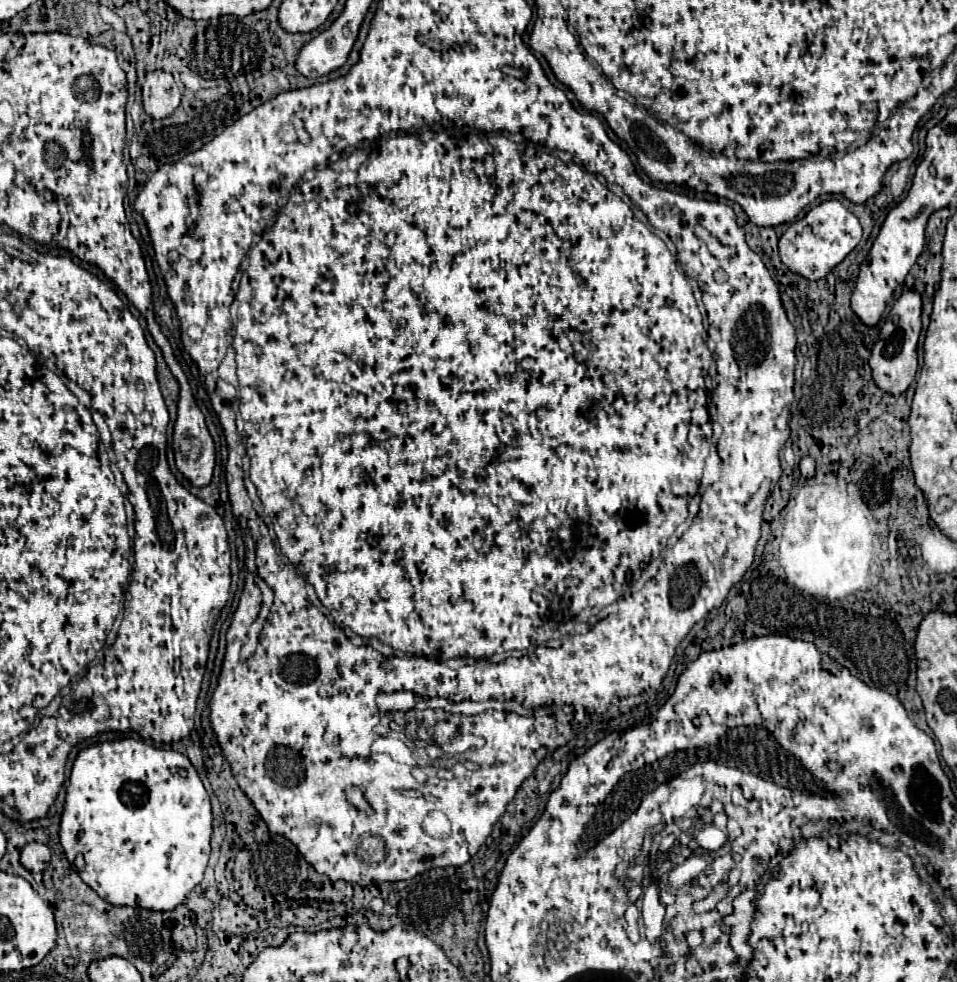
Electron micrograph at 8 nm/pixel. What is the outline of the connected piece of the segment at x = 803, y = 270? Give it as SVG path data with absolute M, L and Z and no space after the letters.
M823 201L813 207L803 219L789 225L779 239L779 255L785 267L811 281L825 277L835 265L839 265L861 241L861 225L857 217L847 211L839 201Z

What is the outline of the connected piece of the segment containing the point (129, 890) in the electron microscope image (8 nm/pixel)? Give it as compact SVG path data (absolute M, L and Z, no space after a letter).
M123 737L123 739L115 739L115 741L105 741L105 743L97 743L91 745L87 749L81 749L71 775L69 775L69 787L67 787L67 797L65 797L65 805L63 805L63 813L61 813L61 827L59 827L59 839L63 845L63 851L67 855L67 859L73 863L77 853L85 855L85 871L81 873L81 879L105 901L109 901L111 905L129 905L129 907L143 907L143 909L151 909L151 911L173 911L177 905L185 903L187 895L201 883L207 861L209 861L209 839L211 839L211 803L209 803L209 793L205 791L197 769L191 765L191 761L187 759L187 755L177 753L177 751L167 751L167 749L157 749L149 743L145 743L143 739L133 739L133 737Z

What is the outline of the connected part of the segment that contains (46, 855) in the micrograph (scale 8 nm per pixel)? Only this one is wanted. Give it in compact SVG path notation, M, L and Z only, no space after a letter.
M33 841L21 849L21 865L31 873L41 873L49 865L49 859L51 859L51 851L43 843Z

